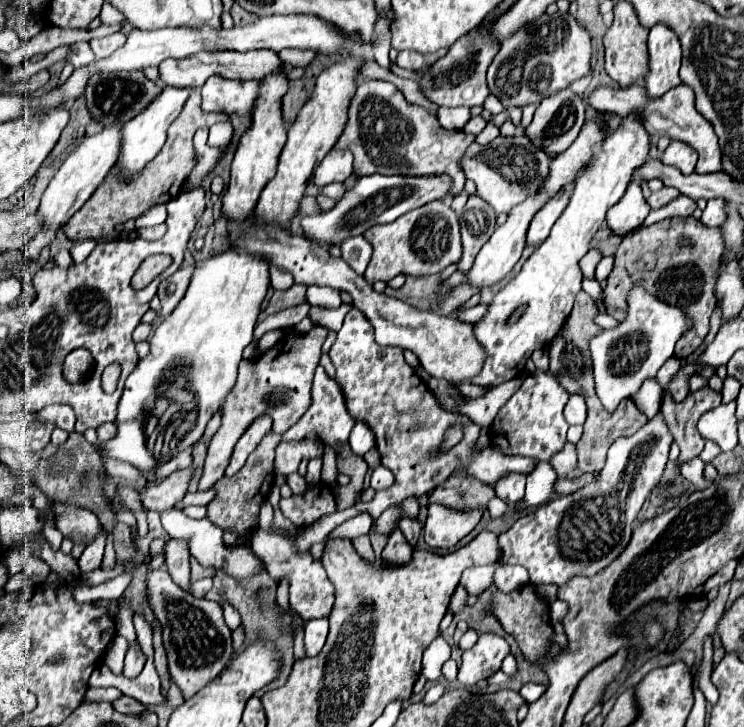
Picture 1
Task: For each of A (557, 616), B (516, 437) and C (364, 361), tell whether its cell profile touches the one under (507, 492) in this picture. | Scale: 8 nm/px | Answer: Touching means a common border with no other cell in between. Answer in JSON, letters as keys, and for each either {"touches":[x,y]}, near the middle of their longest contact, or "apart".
{"A":"apart","B":"apart","C":{"touches":[510,474]}}

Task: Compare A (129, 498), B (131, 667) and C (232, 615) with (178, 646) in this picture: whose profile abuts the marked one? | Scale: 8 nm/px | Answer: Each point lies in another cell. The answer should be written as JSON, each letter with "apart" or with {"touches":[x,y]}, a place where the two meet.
{"A":"apart","B":"apart","C":{"touches":[224,619]}}

